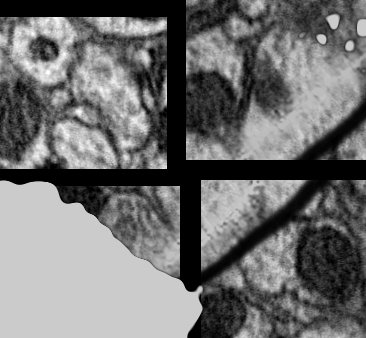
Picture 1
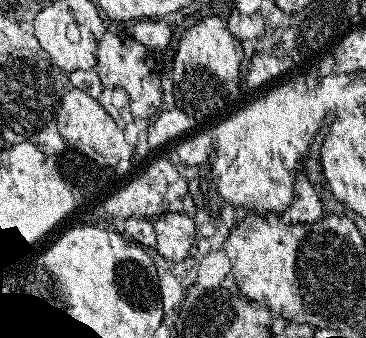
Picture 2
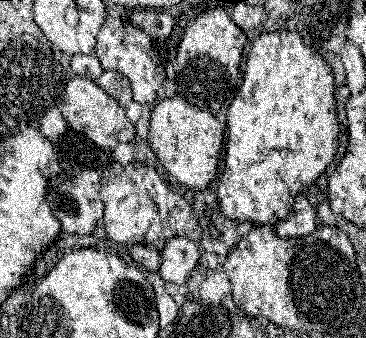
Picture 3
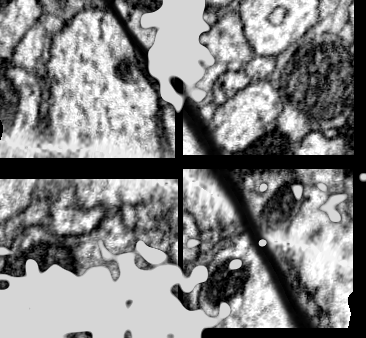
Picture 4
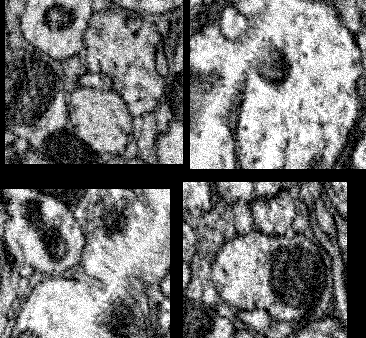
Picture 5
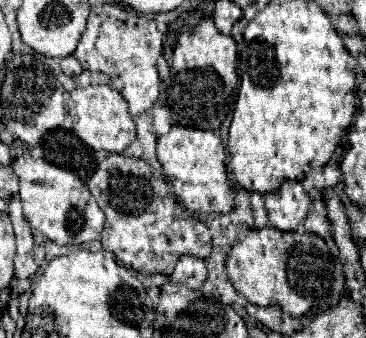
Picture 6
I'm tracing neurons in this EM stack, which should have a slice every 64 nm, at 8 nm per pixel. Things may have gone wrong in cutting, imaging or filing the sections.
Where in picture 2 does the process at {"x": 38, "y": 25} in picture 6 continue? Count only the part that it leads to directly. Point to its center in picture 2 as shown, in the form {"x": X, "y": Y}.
{"x": 50, "y": 26}

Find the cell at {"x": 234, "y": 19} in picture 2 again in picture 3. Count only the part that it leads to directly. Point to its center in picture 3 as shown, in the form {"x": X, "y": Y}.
{"x": 245, "y": 17}

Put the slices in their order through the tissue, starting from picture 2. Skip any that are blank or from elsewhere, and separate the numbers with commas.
2, 3, 4, 1, 5, 6

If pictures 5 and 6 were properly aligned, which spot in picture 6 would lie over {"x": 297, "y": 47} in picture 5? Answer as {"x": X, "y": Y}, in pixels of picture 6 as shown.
{"x": 287, "y": 56}

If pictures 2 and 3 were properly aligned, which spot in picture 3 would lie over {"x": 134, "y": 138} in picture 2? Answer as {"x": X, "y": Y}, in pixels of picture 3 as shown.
{"x": 135, "y": 119}

